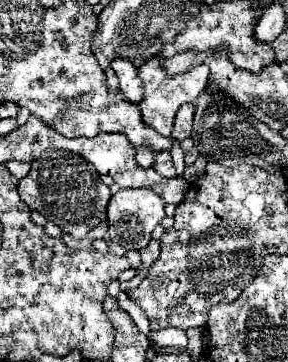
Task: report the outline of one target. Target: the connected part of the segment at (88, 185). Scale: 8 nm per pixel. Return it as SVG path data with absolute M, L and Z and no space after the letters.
M57 152L53 158L37 158L31 162L31 170L17 184L21 200L39 210L49 222L57 224L63 232L83 238L93 226L107 218L107 202L111 198L109 188L101 182L97 170L73 152Z

